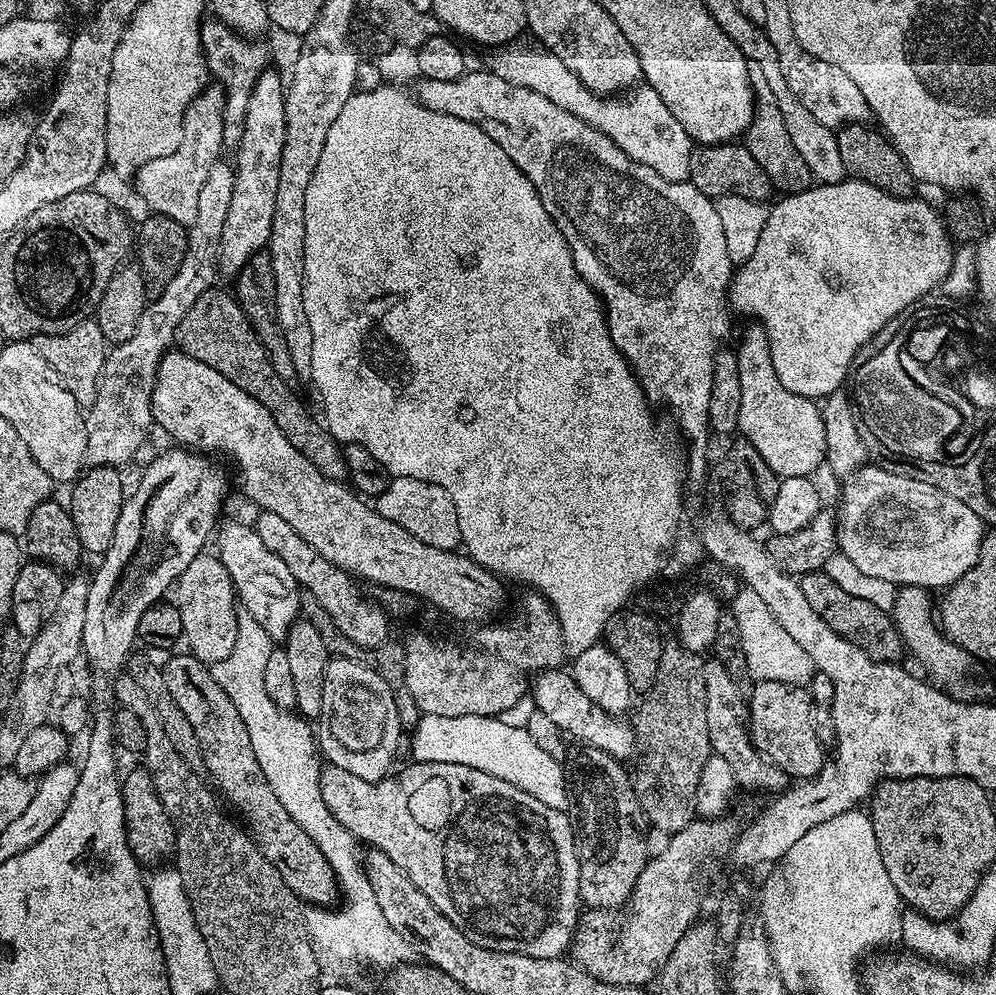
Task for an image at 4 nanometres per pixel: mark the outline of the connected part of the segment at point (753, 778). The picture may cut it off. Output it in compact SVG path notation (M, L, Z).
M704 660L702 664L704 681L706 682L706 730L710 734L712 751L717 756L730 762L730 770L734 770L734 778L741 789L748 792L772 792L779 794L789 787L790 777L776 764L767 759L752 744L751 735L745 724L748 715L746 696L740 693L734 677L720 660Z

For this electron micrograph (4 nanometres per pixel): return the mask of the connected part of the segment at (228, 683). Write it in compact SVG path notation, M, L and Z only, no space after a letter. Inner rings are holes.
M240 610L237 611L236 617L238 618L238 642L234 642L234 648L230 650L230 654L226 654L226 658L211 665L212 677L218 682L218 686L222 686L222 690L226 690L226 694L230 698L230 702L234 702L238 714L242 714L242 722L246 722L246 734L250 734L250 738L264 738L264 740L254 740L254 742L268 742L270 740L270 746L284 746L284 754L278 754L278 758L282 758L282 760L278 760L276 754L270 754L268 768L278 770L278 772L266 774L272 774L272 778L282 778L282 780L286 778L288 780L288 784L282 784L282 788L278 786L278 790L274 790L274 794L278 794L280 802L286 800L286 798L282 798L284 788L290 792L288 800L312 800L312 820L304 820L304 822L297 822L297 824L315 842L318 850L322 850L326 862L330 862L336 875L339 891L342 893L342 900L345 900L344 908L340 908L341 906L312 906L305 911L304 924L308 927L308 937L312 940L312 947L325 961L328 959L332 964L369 964L372 968L391 970L411 961L414 956L413 945L402 933L396 932L394 926L390 926L390 922L386 922L382 906L378 906L378 898L374 898L374 886L370 886L368 873L362 867L362 852L356 849L358 847L356 837L350 834L350 830L346 826L342 826L342 822L338 822L338 818L334 818L334 814L330 814L326 802L322 802L322 790L320 789L322 760L317 755L318 745L314 739L313 725L307 719L297 715L295 711L279 708L274 702L274 698L270 698L270 694L266 694L266 685L262 683L262 673L266 670L266 662L270 658L270 650L274 646L274 642L268 637L266 630L262 630L262 626L258 626L258 622L254 622L250 613Z

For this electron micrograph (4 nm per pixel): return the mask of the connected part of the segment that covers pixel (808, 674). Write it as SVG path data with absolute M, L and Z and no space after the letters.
M747 586L741 587L739 594L730 601L732 620L736 623L736 632L740 635L740 652L744 655L744 664L753 677L753 681L769 680L808 686L812 683L814 671L811 658L802 647L778 626L778 618L770 614L770 606L762 602L762 597L754 594Z

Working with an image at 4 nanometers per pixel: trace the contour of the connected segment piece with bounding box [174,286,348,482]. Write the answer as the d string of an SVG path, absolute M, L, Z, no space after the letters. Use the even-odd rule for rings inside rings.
M220 286L208 288L202 298L198 298L198 302L194 302L194 306L182 314L182 322L178 322L174 340L179 351L185 352L190 358L198 358L198 362L206 362L210 370L218 370L218 374L230 378L230 382L246 390L246 394L258 398L258 402L262 402L262 406L274 414L274 422L278 422L278 430L290 438L290 446L310 458L310 462L314 462L323 476L341 482L348 480L341 445L317 417L316 421L308 413L307 406L292 393L293 385L274 374L274 366L270 366L266 350L231 291L223 292Z

